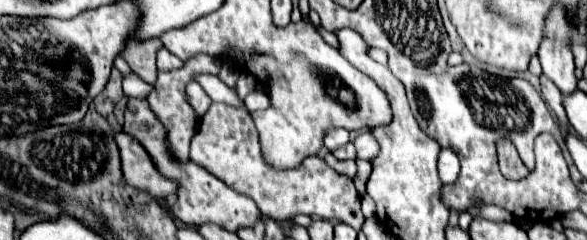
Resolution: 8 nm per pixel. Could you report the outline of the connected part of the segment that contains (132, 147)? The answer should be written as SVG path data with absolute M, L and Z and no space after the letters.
M119 131L117 133L117 145L121 151L125 181L129 185L133 185L141 191L147 191L151 195L157 195L159 199L165 199L177 191L179 183L157 171L149 153L143 149L143 145L137 139Z

